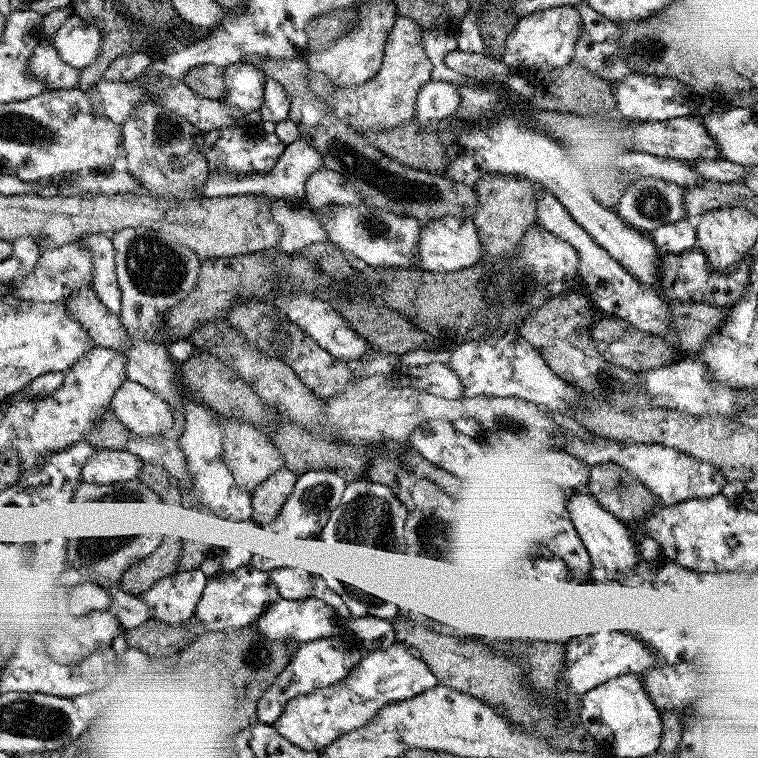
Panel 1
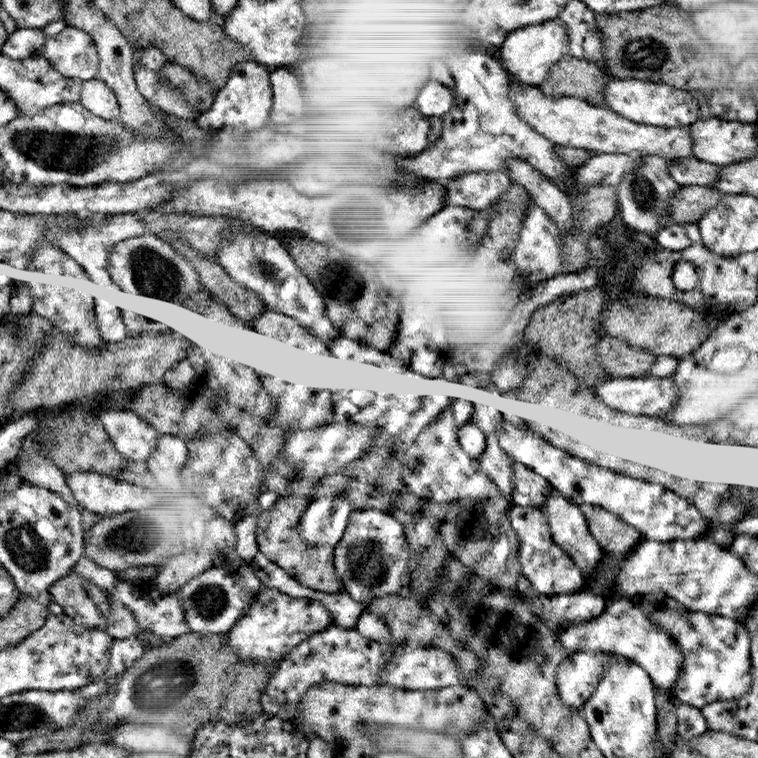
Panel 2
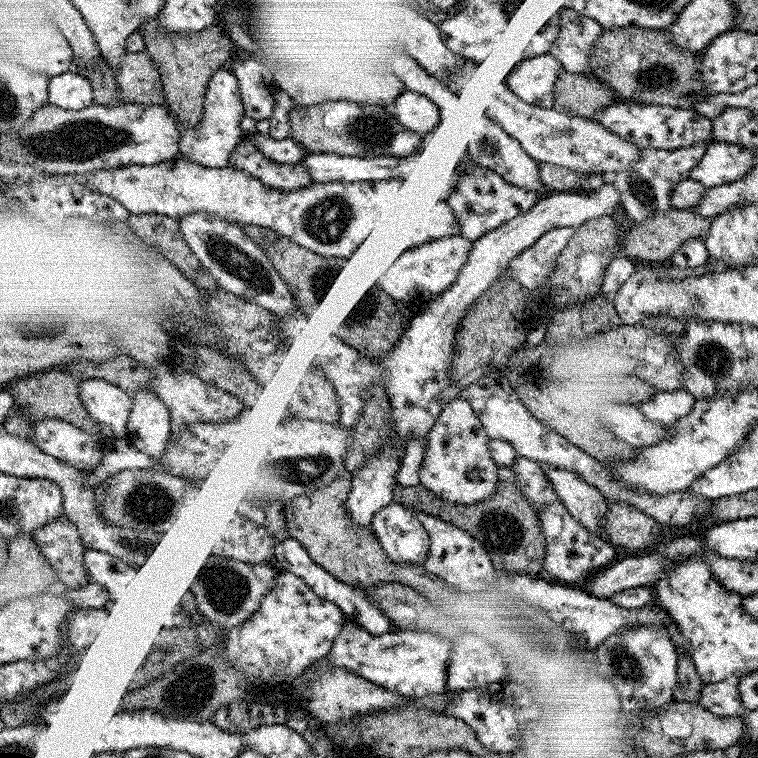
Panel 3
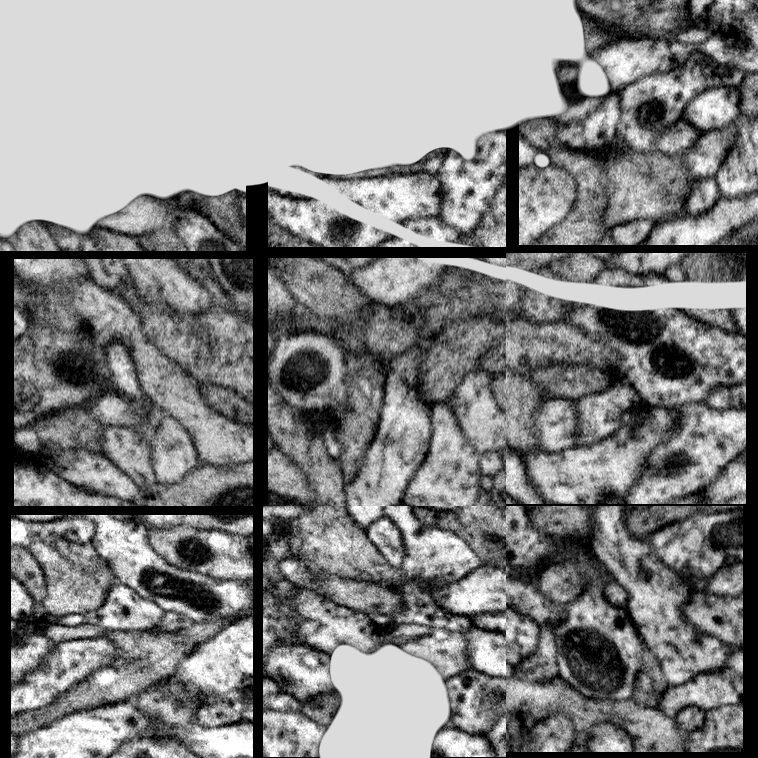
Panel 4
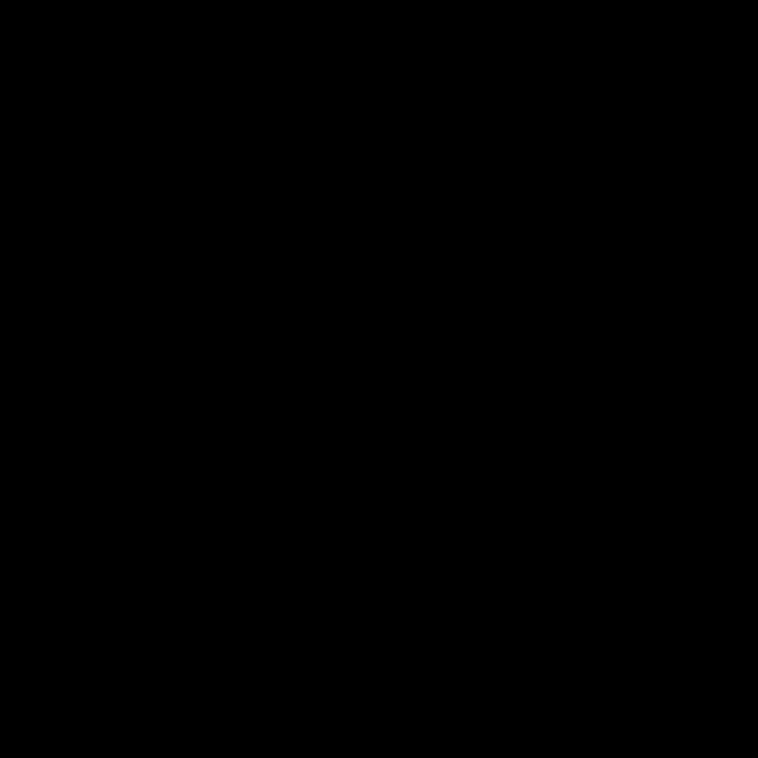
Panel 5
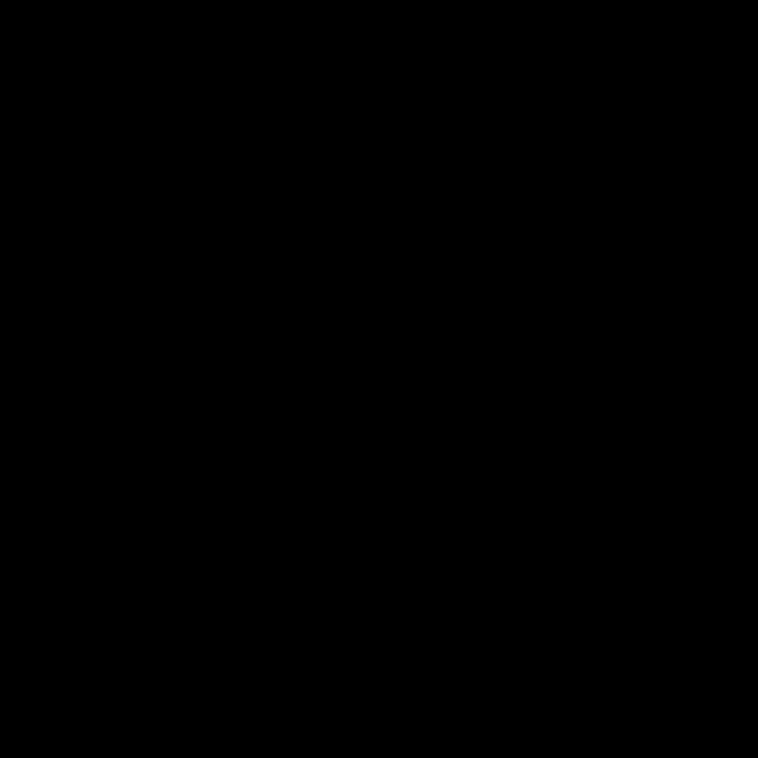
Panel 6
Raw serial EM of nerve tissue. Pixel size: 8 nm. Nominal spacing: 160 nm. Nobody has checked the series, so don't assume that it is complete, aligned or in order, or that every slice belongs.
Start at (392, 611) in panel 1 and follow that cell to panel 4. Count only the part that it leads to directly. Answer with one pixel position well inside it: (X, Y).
(383, 532)

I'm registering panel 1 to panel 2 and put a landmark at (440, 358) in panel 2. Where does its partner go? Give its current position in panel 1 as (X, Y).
(440, 351)

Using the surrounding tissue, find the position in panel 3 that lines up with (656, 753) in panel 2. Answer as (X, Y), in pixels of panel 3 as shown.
(677, 736)

